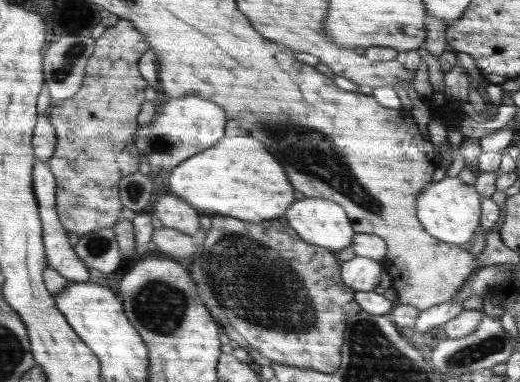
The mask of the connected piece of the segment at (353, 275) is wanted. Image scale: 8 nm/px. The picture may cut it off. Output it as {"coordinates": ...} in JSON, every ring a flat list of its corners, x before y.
{"coordinates":[[353,257,341,265,341,274,345,285,355,291,368,292,379,285,383,267,369,257]]}

